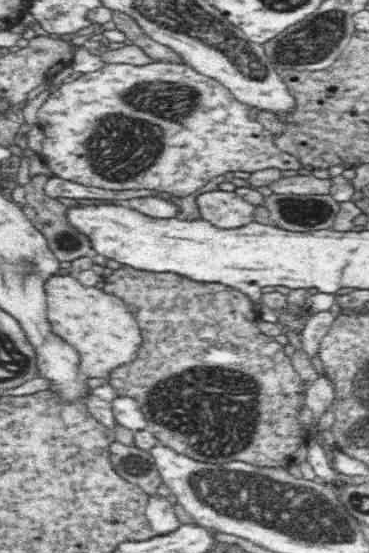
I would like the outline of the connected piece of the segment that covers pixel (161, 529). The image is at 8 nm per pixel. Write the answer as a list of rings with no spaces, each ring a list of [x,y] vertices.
[[[159,494],[149,496],[145,509],[147,524],[155,536],[166,536],[181,526],[180,519],[174,512],[173,504]]]

